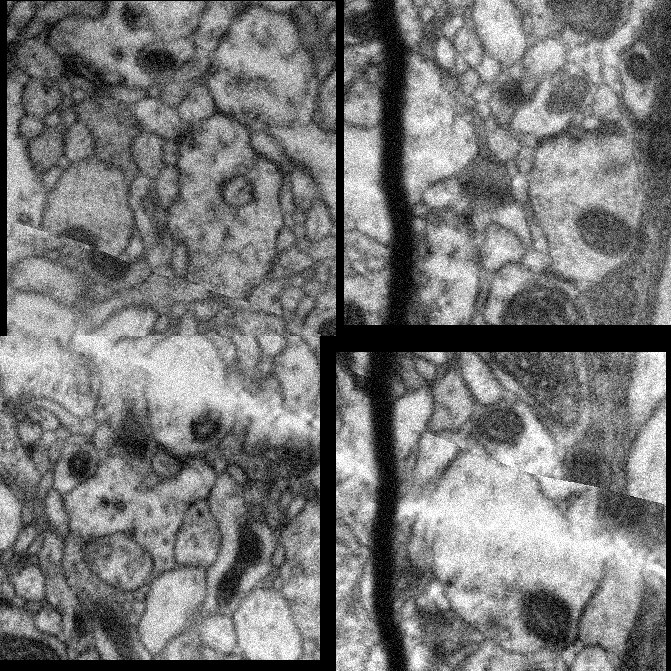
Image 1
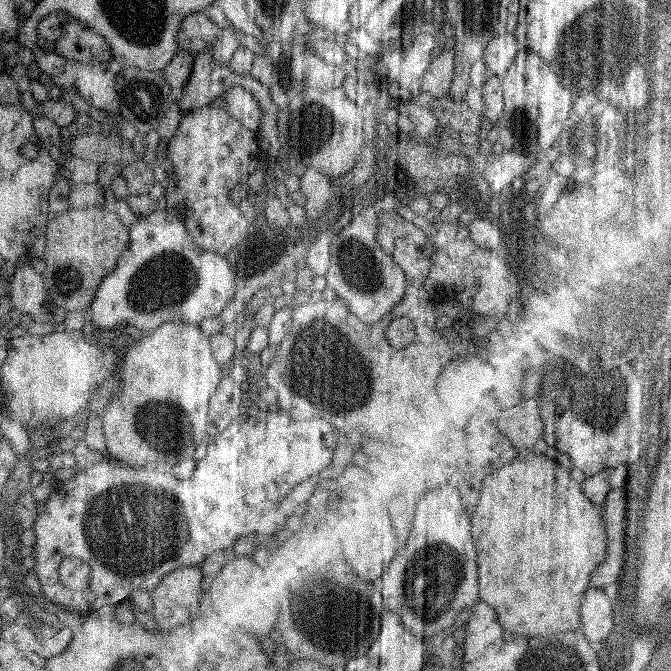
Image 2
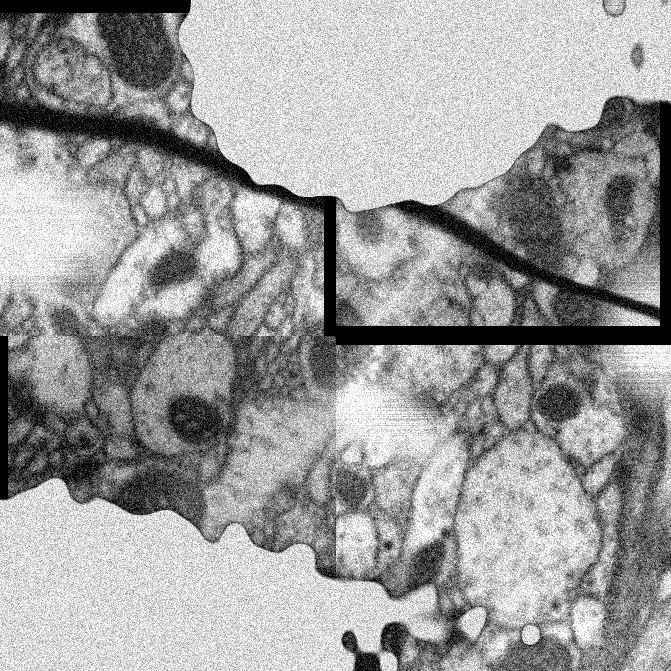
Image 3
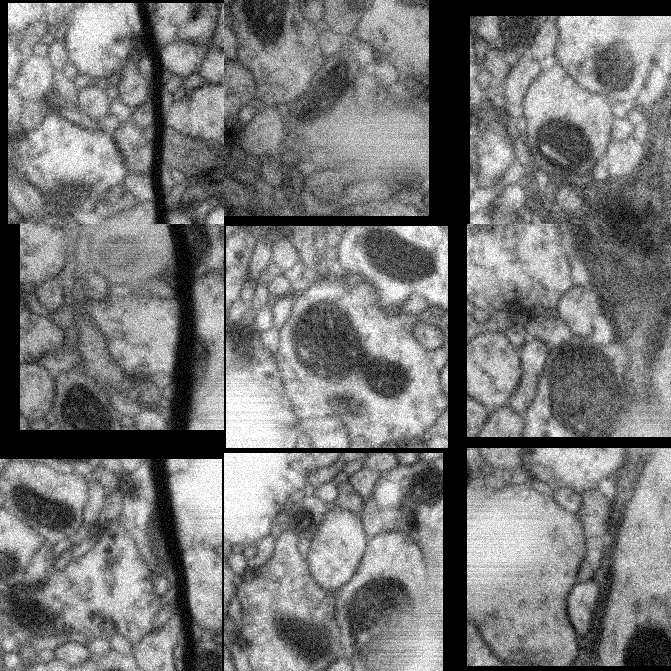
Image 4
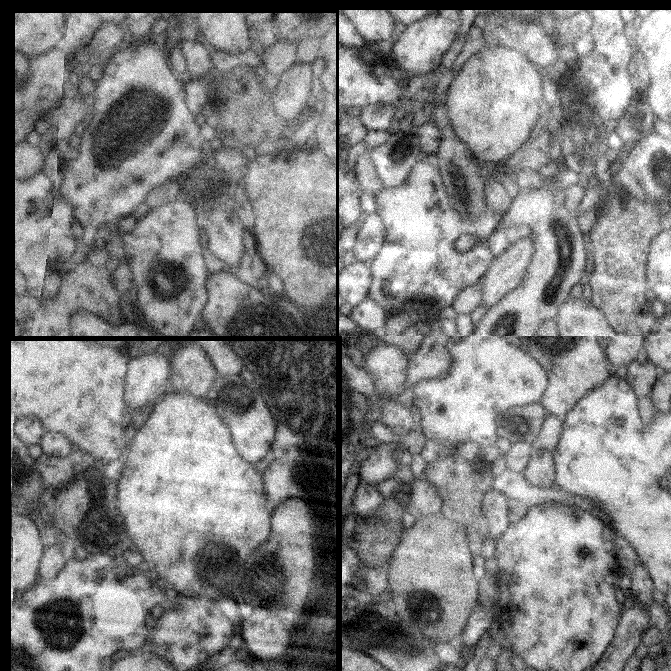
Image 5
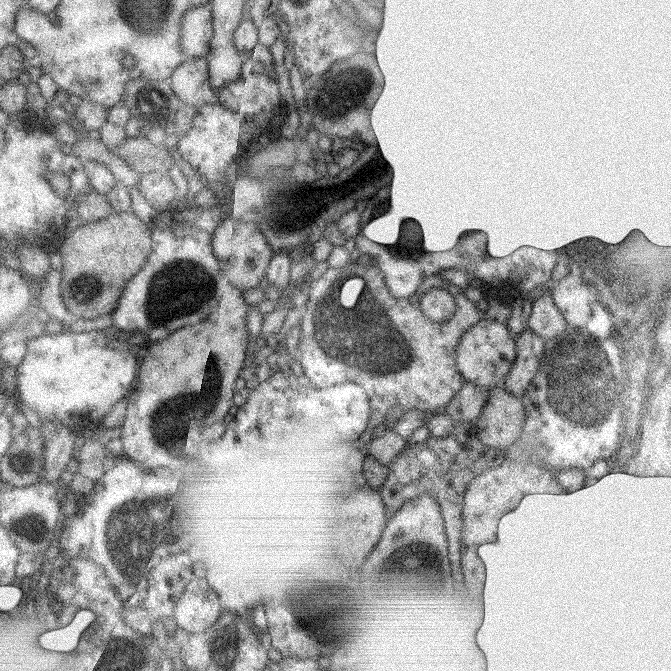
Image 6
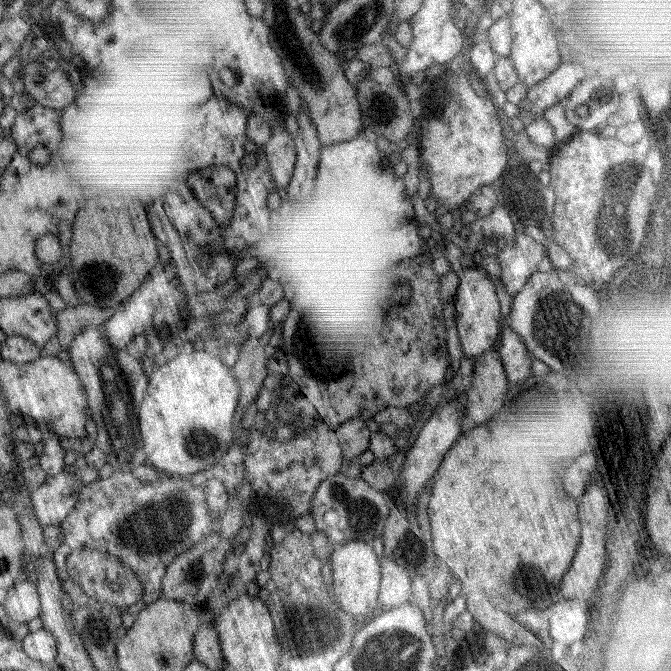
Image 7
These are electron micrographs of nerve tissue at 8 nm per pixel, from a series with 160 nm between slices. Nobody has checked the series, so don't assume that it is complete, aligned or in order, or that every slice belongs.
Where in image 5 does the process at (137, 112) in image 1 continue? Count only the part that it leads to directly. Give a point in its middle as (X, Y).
(513, 485)

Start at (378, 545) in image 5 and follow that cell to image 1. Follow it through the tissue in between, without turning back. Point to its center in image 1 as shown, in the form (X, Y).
(45, 151)

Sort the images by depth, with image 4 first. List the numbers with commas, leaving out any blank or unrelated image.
4, 6, 2, 3, 7, 1, 5

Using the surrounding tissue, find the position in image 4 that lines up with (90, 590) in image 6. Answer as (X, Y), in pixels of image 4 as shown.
(117, 579)

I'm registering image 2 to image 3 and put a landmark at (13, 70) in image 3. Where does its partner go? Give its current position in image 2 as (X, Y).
(19, 34)

